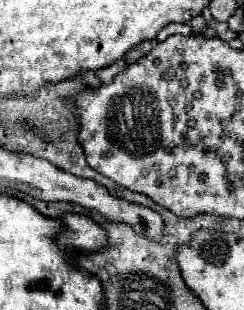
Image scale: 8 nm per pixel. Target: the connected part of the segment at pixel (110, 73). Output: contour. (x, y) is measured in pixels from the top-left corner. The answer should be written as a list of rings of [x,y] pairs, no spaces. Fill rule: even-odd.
[[[116,61],[116,63],[112,63],[110,67],[104,67],[102,71],[98,71],[96,75],[98,75],[98,79],[102,81],[102,83],[110,83],[120,71],[124,71],[124,67],[126,67],[126,61]]]

